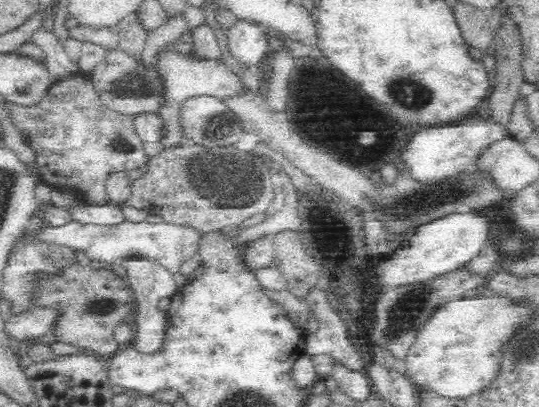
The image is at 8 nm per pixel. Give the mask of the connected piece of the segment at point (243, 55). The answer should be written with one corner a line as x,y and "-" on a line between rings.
238,18
227,28
230,54
245,65
263,65
269,57
267,46
272,34
265,34
261,24
251,19

